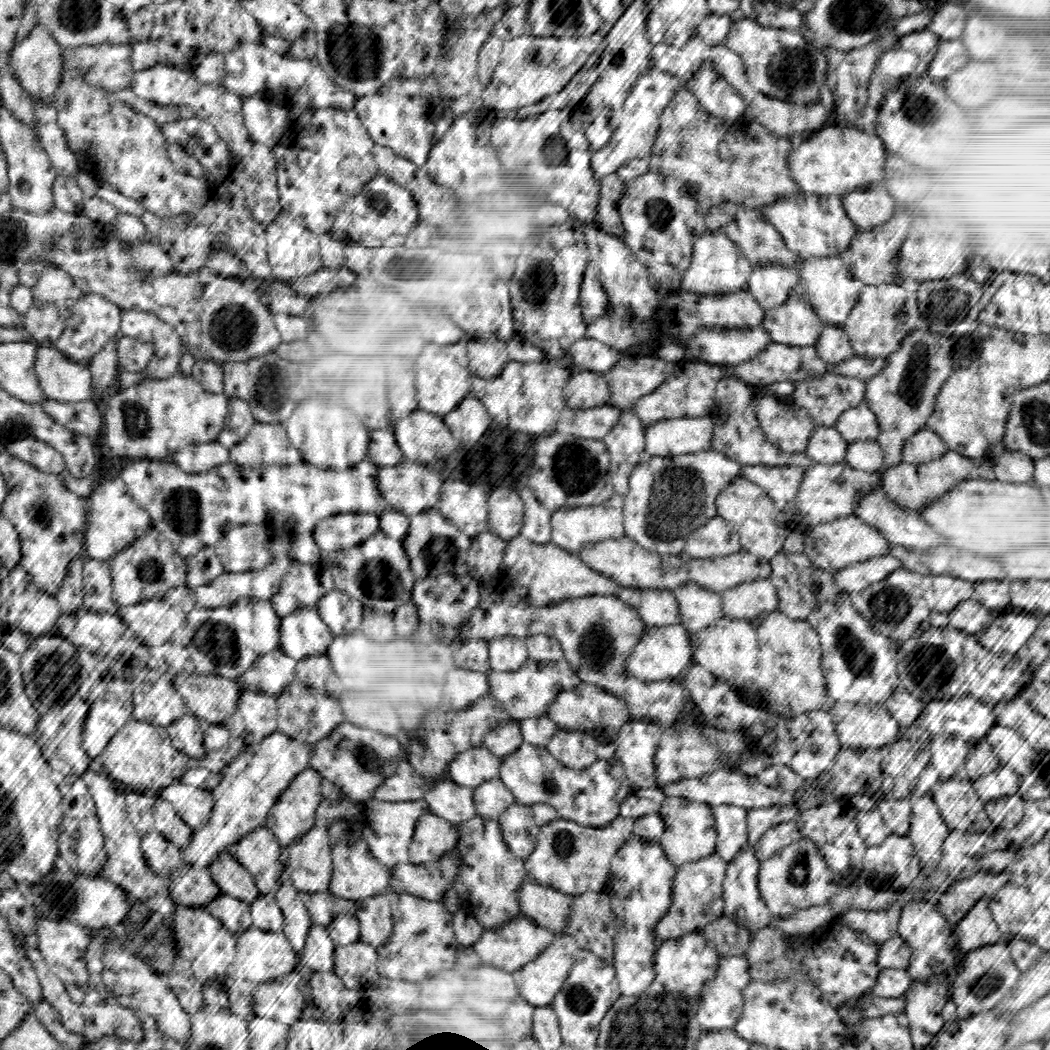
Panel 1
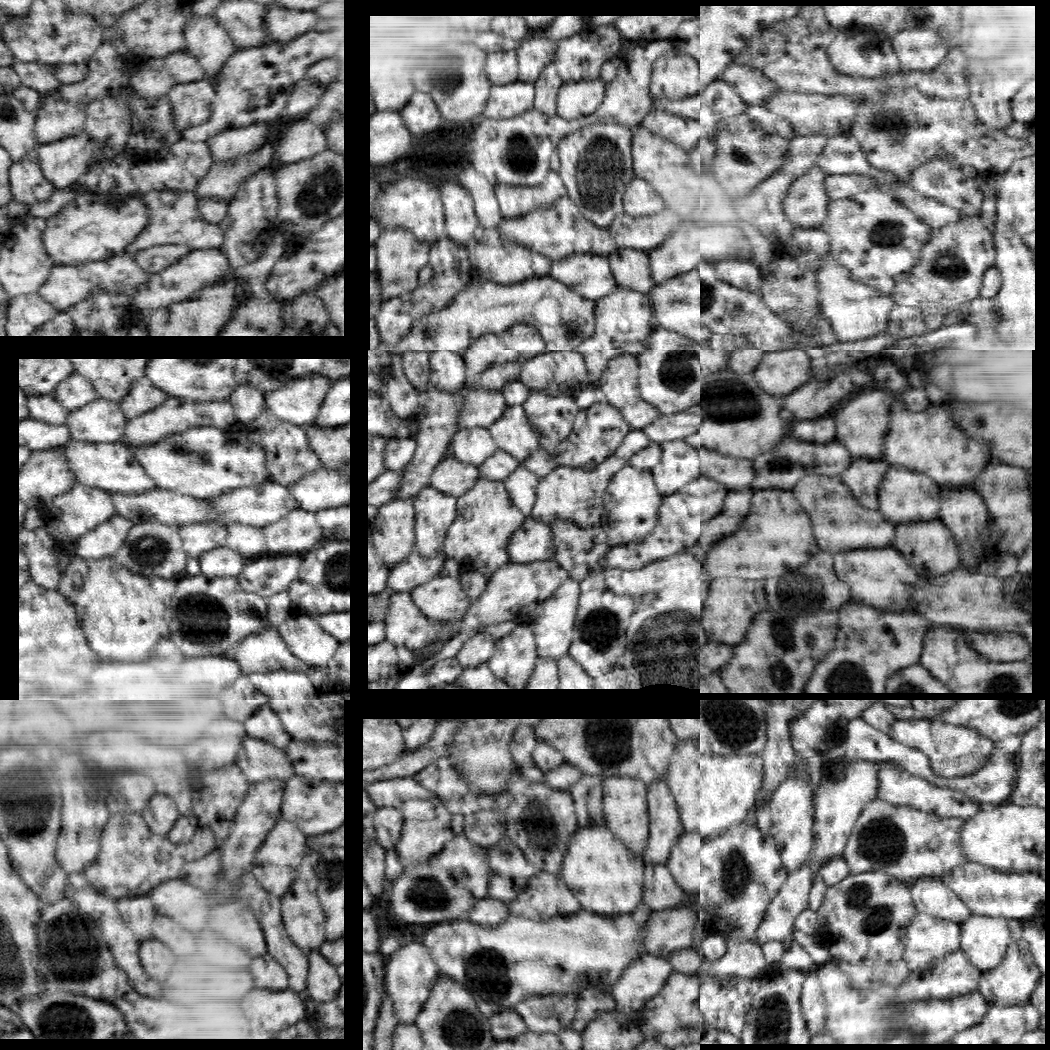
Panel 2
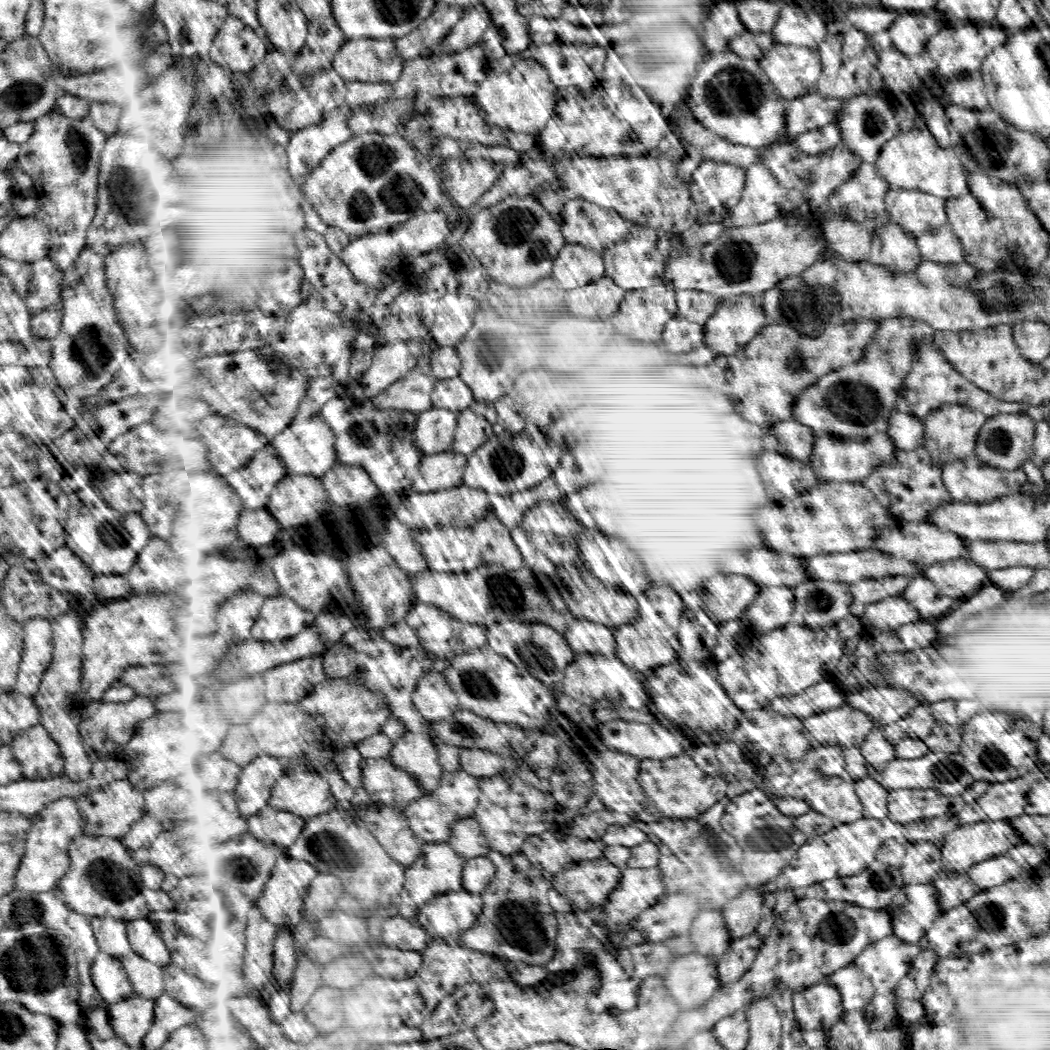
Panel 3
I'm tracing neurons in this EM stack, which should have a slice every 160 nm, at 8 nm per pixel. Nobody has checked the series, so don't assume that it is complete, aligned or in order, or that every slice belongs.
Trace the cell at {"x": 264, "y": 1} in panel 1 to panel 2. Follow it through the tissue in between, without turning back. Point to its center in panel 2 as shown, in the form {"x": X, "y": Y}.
{"x": 817, "y": 114}

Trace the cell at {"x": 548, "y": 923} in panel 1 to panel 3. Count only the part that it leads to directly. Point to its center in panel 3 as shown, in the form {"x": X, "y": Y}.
{"x": 447, "y": 916}

